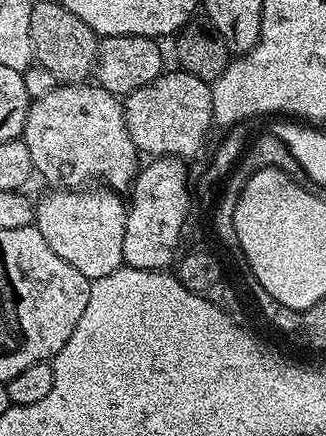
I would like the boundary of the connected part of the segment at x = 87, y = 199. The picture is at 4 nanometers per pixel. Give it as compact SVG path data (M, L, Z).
M91 186L86 190L51 190L51 193L44 198L43 201L38 201L35 204L35 223L34 227L39 233L39 239L47 243L47 248L53 250L53 254L57 258L61 258L63 263L67 264L71 269L87 276L88 281L96 280L97 278L105 278L105 274L113 274L118 268L124 267L122 258L122 243L124 241L126 218L128 212L128 205L125 203L118 191L112 190L106 186Z

